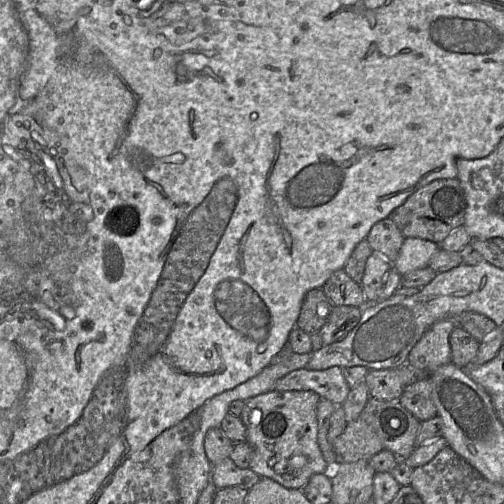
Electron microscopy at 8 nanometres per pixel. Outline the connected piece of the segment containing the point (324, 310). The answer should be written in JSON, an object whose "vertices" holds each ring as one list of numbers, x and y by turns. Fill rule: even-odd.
{"vertices":[[321,288,310,290,303,300,296,327,309,335,319,333,333,307]]}

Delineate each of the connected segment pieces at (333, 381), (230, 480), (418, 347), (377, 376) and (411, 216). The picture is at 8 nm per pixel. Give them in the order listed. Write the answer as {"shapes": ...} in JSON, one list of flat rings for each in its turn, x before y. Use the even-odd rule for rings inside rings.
{"shapes":[[[339,366,325,370,296,369,274,384,274,390,278,391,313,391,335,405,342,405,345,402,350,389]],[[229,457,212,464,210,481,214,483,217,489,240,486,249,490,259,480,258,474,249,468,241,469,237,467]],[[454,319,435,322,411,349,406,364,432,372,438,367,450,363,449,337,456,325]],[[396,369,369,370,364,382,368,388,370,398,396,401,403,394]],[[437,179,410,195,389,218,405,238,420,238,439,244,454,228,463,226,465,211,466,198,459,180]]]}

